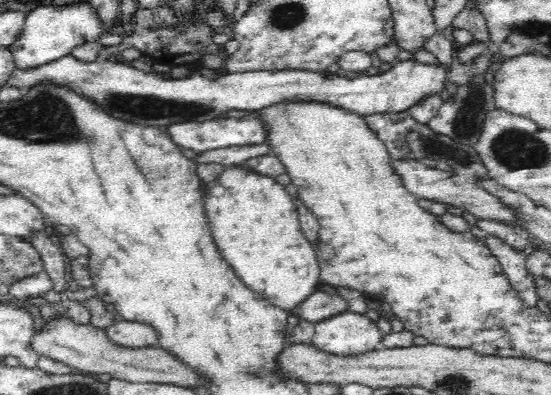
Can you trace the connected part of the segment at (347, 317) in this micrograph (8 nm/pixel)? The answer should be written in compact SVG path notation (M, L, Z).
M343 311L314 324L312 345L333 356L353 356L376 348L381 340L371 319L353 311Z

